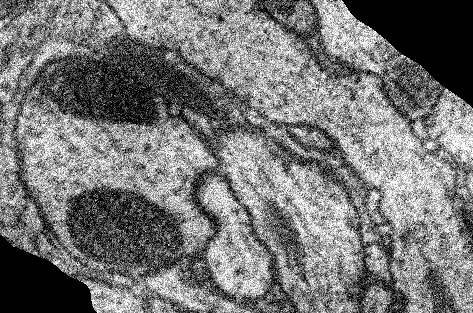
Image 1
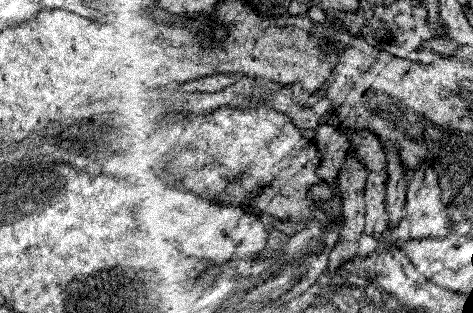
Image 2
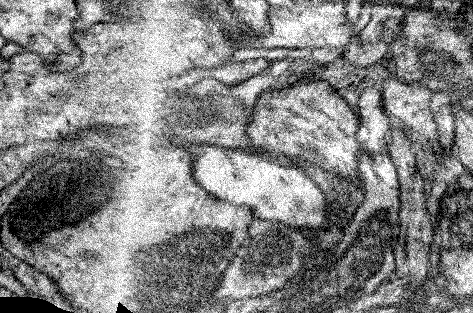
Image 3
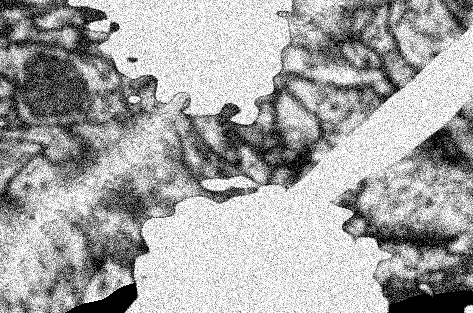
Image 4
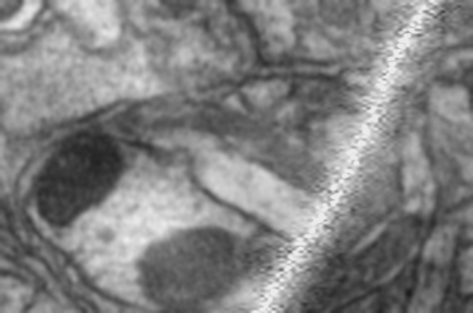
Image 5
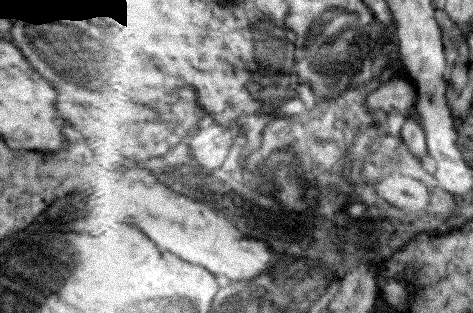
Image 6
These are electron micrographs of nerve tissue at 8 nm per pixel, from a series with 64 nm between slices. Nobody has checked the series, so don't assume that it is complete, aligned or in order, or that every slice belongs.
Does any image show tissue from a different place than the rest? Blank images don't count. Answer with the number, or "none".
4

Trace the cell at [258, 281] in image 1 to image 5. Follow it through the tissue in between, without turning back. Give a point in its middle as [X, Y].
[242, 183]

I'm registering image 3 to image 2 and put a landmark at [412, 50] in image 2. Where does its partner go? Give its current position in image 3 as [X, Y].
[468, 4]

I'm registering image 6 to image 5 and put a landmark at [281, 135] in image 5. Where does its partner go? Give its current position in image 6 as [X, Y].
[224, 181]

